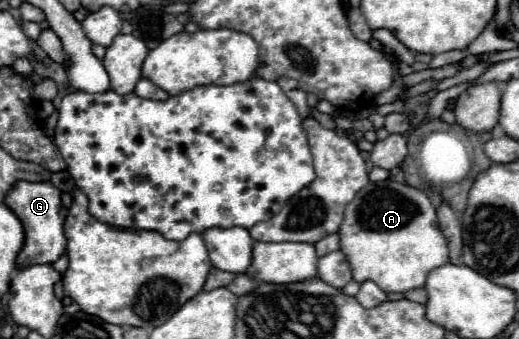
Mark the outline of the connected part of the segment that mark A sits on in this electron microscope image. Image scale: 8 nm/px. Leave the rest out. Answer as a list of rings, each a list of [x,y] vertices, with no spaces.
[[[392,179],[380,183],[368,183],[364,189],[358,191],[354,201],[346,205],[342,225],[338,229],[340,235],[340,251],[346,255],[346,261],[352,269],[352,279],[356,283],[374,281],[382,291],[408,291],[416,287],[424,287],[426,275],[448,263],[448,247],[446,239],[442,237],[436,221],[436,209],[432,207],[430,199],[424,191],[408,187],[404,183],[396,183]]]

